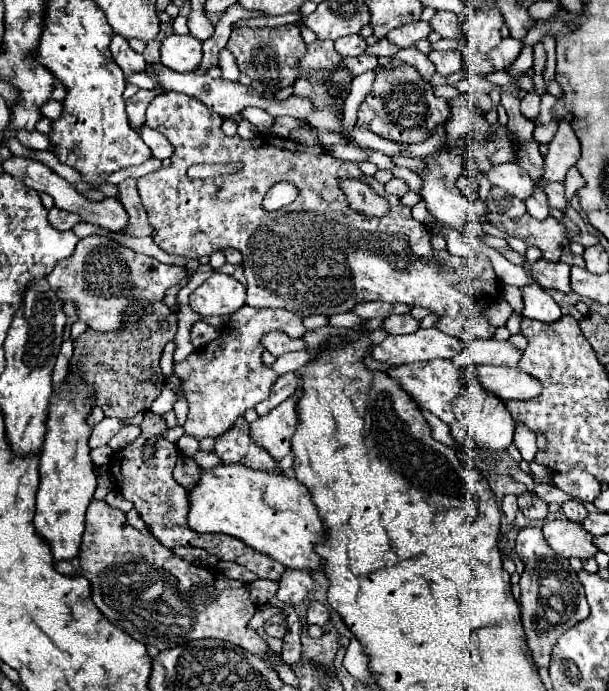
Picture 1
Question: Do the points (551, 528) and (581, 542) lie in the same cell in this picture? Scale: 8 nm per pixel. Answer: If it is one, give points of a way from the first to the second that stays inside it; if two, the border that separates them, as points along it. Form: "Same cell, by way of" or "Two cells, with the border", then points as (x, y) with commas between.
Same cell, by way of (566, 538)

